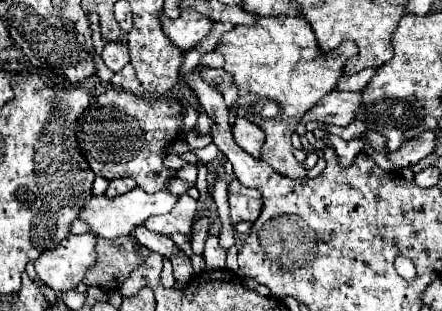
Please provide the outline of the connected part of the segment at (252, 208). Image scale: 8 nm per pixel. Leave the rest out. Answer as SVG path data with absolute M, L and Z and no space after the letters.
M229 195L229 205L231 205L231 223L239 223L239 221L249 221L249 219L257 219L261 213L261 199L251 199L245 195Z

